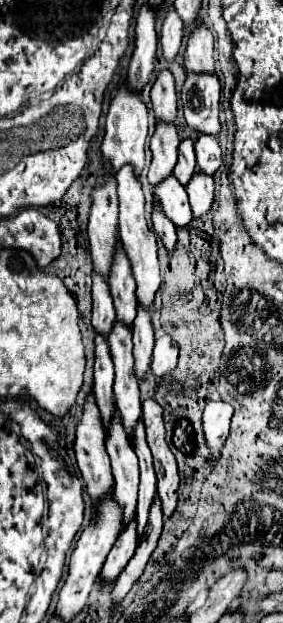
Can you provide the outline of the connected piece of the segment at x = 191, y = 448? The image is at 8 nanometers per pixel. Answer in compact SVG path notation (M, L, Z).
M178 420L176 428L174 428L174 446L186 456L196 454L196 450L198 450L196 432L188 420Z

